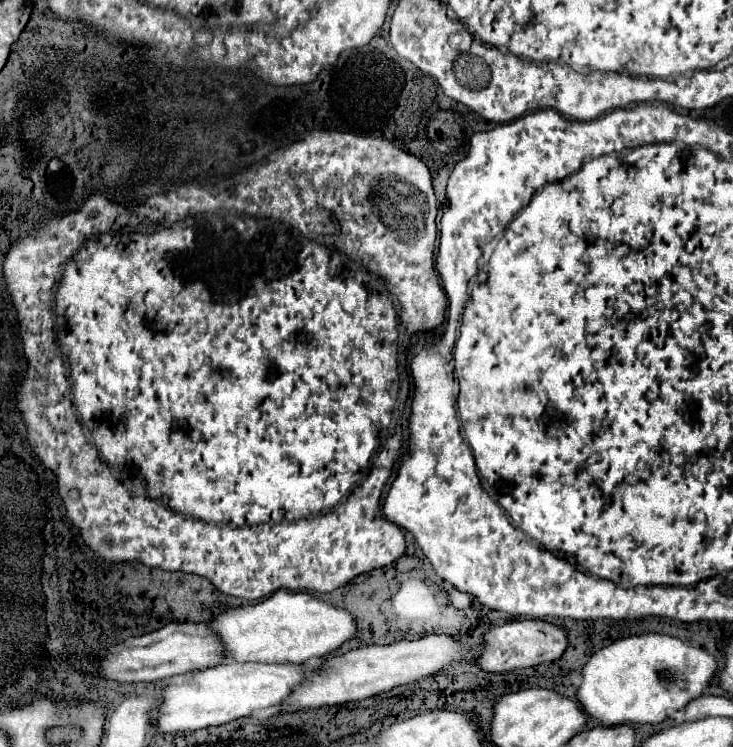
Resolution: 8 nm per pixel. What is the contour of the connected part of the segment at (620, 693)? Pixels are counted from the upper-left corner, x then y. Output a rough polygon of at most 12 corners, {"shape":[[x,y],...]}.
{"shape":[[669,634],[597,650],[577,700],[605,726],[659,724],[717,660]]}

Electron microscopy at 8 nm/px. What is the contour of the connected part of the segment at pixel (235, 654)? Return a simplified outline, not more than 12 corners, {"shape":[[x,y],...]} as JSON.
{"shape":[[277,590],[213,620],[237,662],[307,662],[357,634],[357,618]]}

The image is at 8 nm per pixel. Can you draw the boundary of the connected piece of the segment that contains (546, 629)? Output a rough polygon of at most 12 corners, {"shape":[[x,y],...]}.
{"shape":[[543,620],[485,634],[477,662],[509,672],[561,658],[569,640]]}

